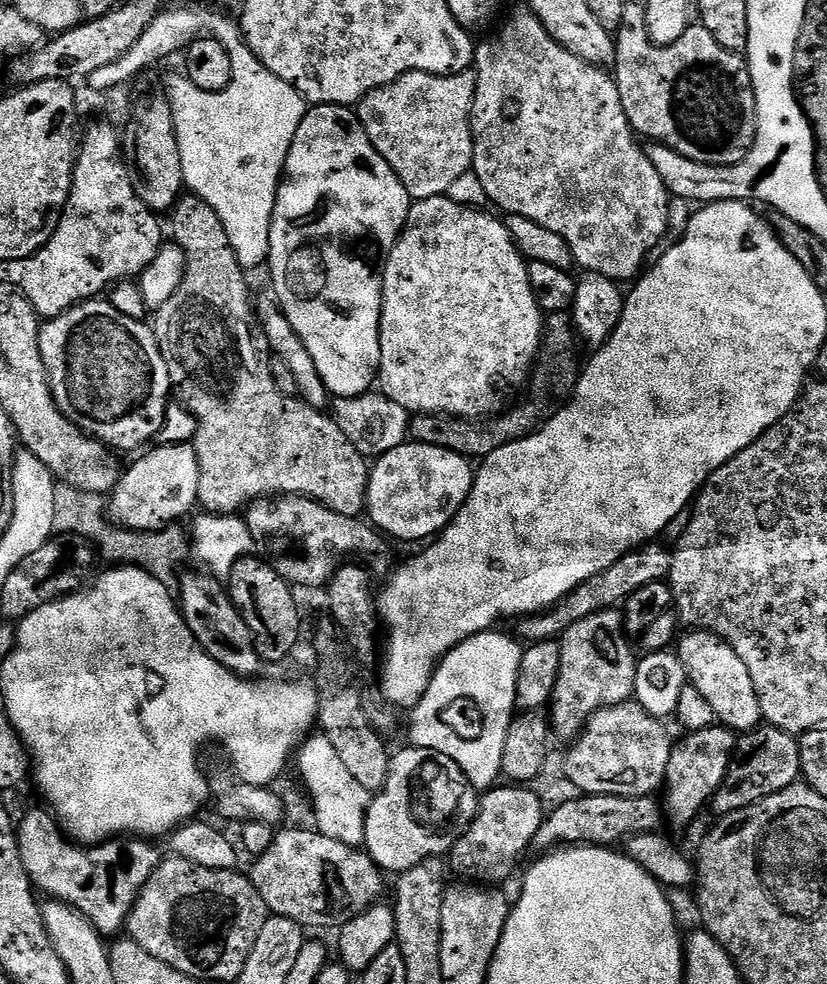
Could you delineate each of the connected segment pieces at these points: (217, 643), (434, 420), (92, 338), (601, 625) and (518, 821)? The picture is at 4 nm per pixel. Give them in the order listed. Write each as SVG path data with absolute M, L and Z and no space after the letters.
M185 571L178 580L180 614L186 626L190 626L190 634L194 634L202 650L206 650L206 654L210 654L214 662L226 666L226 670L230 670L234 675L245 678L259 677L262 661L256 649L254 634L250 634L250 626L246 626L225 585L207 571L199 571Z
M547 313L544 317L544 337L540 339L540 355L530 376L530 403L491 418L416 414L411 417L411 439L417 444L442 446L442 450L450 450L459 456L467 456L469 461L480 462L485 456L494 454L494 450L502 450L502 446L510 442L530 438L530 434L540 431L572 399L582 371L582 360L576 357L576 344L578 345L578 337L570 323L569 313Z
M97 298L95 300L86 300L82 304L76 304L62 314L45 319L40 330L42 362L46 366L48 385L52 391L54 402L58 406L58 410L62 410L62 414L66 414L66 418L70 418L70 422L74 422L74 426L78 426L82 431L88 433L89 436L92 436L95 440L100 441L101 444L115 450L117 453L139 453L141 449L151 445L159 437L164 425L164 419L166 418L166 410L170 403L170 397L173 395L170 370L166 366L166 358L162 358L162 350L156 341L155 331L149 325L147 328L146 325L147 323L144 320L135 320L120 313L107 299Z
M607 608L582 622L574 622L559 637L562 662L558 666L558 682L550 701L550 732L565 742L571 742L583 732L588 720L598 710L615 704L626 704L636 691L638 656L632 653L630 637L624 631L623 611Z
M493 786L480 796L480 809L476 811L474 822L458 838L452 851L446 857L447 867L453 877L464 882L485 886L503 885L503 880L512 872L512 867L520 860L520 855L532 847L534 834L542 826L546 809L528 786Z

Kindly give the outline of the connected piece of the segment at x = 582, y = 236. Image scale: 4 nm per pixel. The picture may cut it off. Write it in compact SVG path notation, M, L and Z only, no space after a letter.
M531 10L523 11L514 13L501 26L497 36L490 37L485 44L477 43L474 48L476 93L472 103L472 141L474 142L472 171L476 172L478 179L482 181L482 187L486 189L489 201L493 205L496 203L504 214L530 218L530 222L538 222L538 226L546 226L546 230L554 230L554 234L566 238L566 246L570 246L573 261L583 271L606 274L606 278L617 282L635 281L645 265L649 263L648 255L657 251L660 240L667 232L669 190L662 182L662 178L658 178L658 170L654 170L654 162L650 162L647 151L633 132L626 118L626 110L622 110L622 98L618 94L613 73L570 54L570 50L566 50L558 42L554 42L554 38L550 38L542 22Z

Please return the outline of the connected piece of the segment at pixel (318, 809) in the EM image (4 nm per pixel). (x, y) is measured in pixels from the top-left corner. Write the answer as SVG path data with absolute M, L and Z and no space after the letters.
M313 733L301 743L296 754L297 762L302 780L312 796L316 830L343 845L355 849L361 847L365 840L365 818L371 793L351 777L350 770L324 733Z

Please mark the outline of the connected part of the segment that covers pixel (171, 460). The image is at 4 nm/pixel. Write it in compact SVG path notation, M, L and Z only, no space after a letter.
M192 444L152 446L143 454L137 455L133 460L136 461L129 468L125 467L121 471L120 480L116 483L116 487L112 489L110 499L106 504L111 519L120 527L129 528L135 532L156 532L159 528L167 528L180 522L180 519L192 507L194 509L197 507L200 471L198 470L198 454Z

